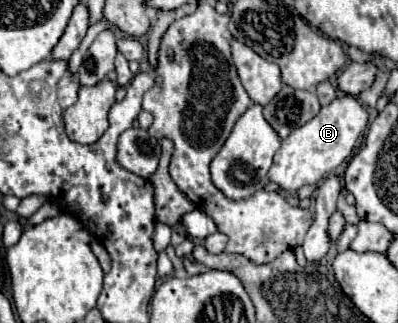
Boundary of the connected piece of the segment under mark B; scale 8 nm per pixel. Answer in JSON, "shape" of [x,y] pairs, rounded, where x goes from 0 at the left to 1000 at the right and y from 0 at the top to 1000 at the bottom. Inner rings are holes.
{"shape":[[[857,294],[832,325],[807,331],[807,344],[766,387],[736,399],[701,474],[691,480],[686,517],[676,523],[676,560],[696,567],[706,591],[741,598],[761,573],[796,573],[822,554],[892,461],[892,443],[922,393],[922,344],[887,294]]]}

